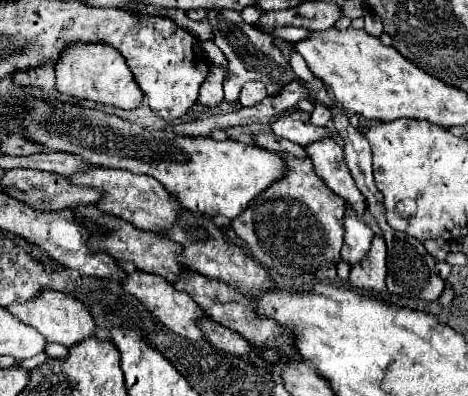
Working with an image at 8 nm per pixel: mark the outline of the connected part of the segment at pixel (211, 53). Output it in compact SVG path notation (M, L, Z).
M201 42L201 48L203 48L203 52L205 52L205 56L207 56L207 60L211 62L211 64L215 64L215 66L221 66L221 68L225 68L227 70L227 58L225 58L225 54L217 48L217 44L215 42Z

